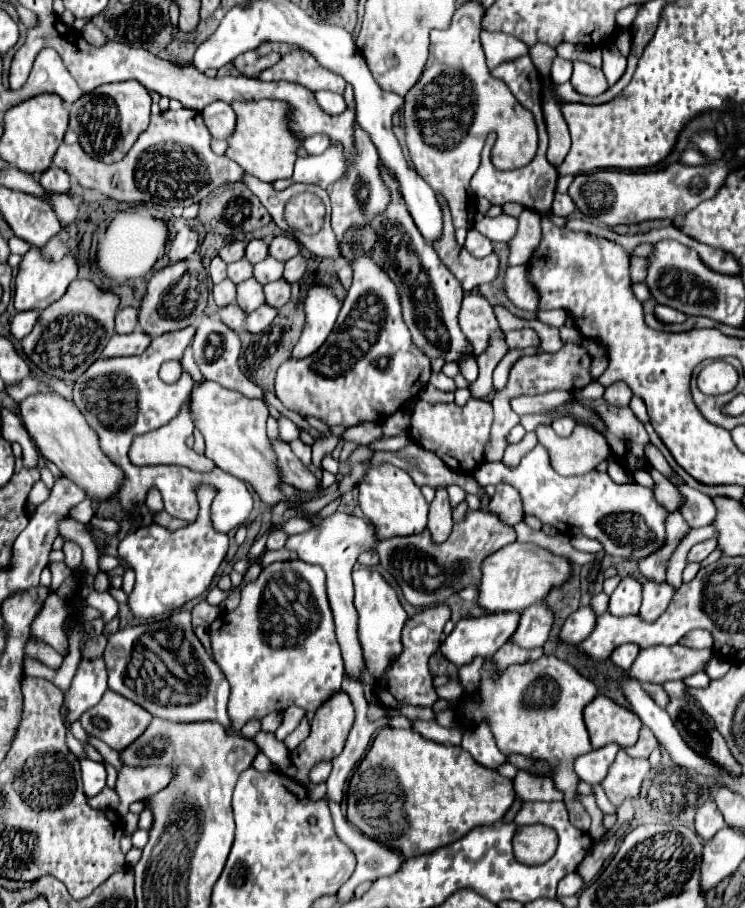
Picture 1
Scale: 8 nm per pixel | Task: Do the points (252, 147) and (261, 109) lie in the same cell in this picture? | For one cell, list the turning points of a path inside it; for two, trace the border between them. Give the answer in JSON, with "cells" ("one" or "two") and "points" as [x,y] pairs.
{"cells":"one","points":[[260,128]]}

